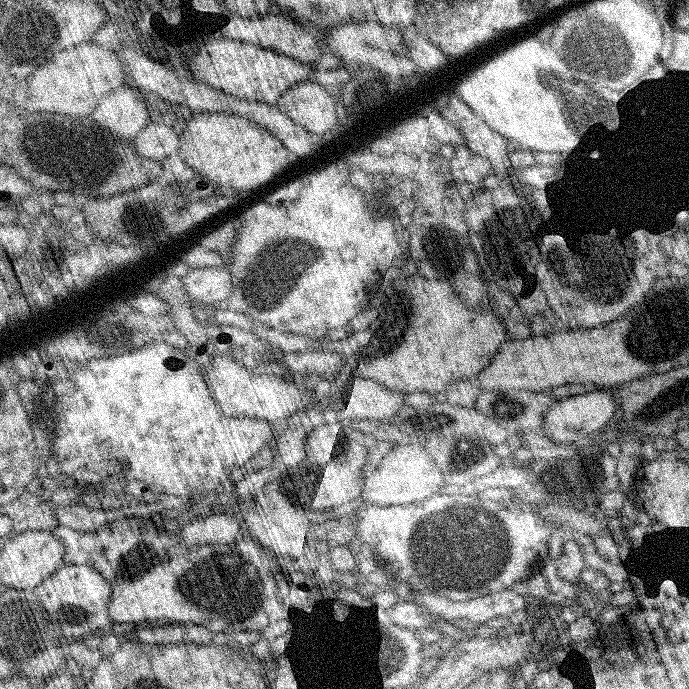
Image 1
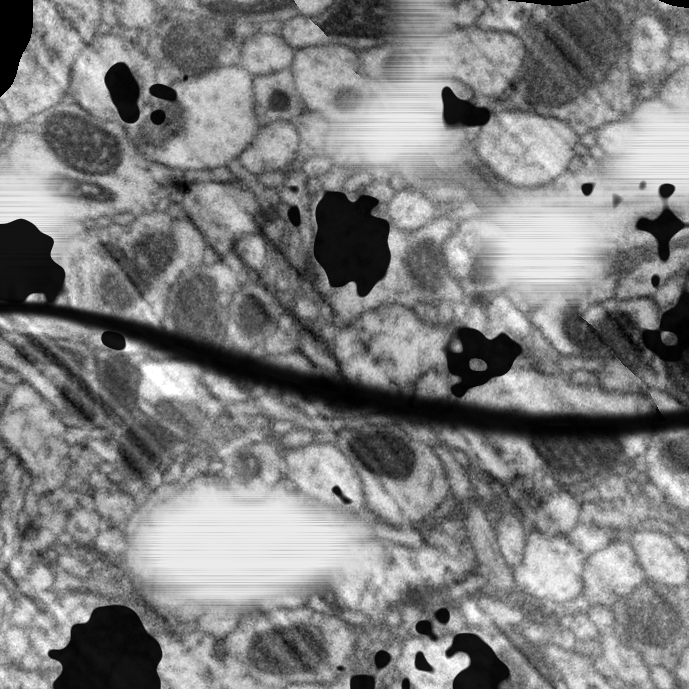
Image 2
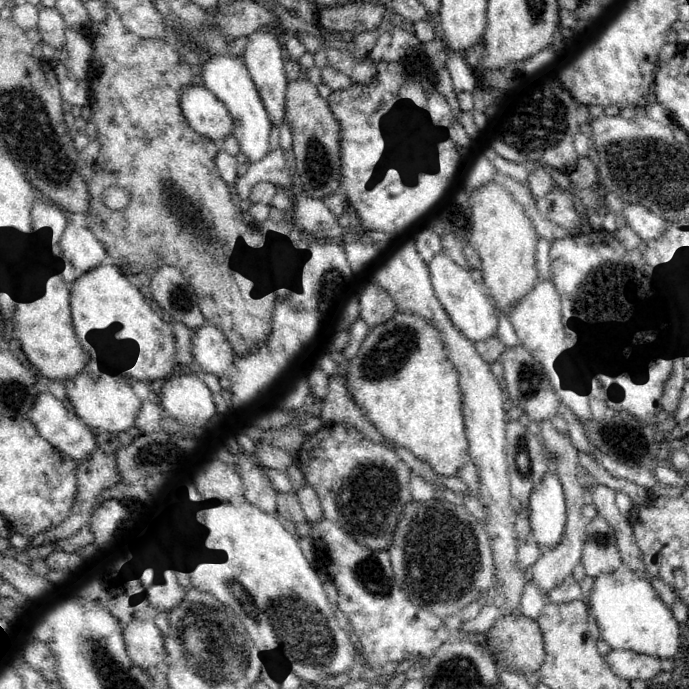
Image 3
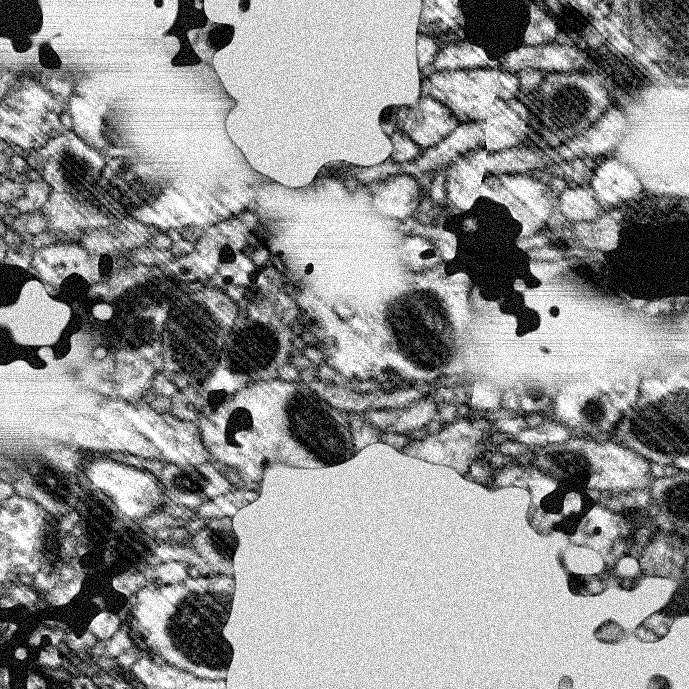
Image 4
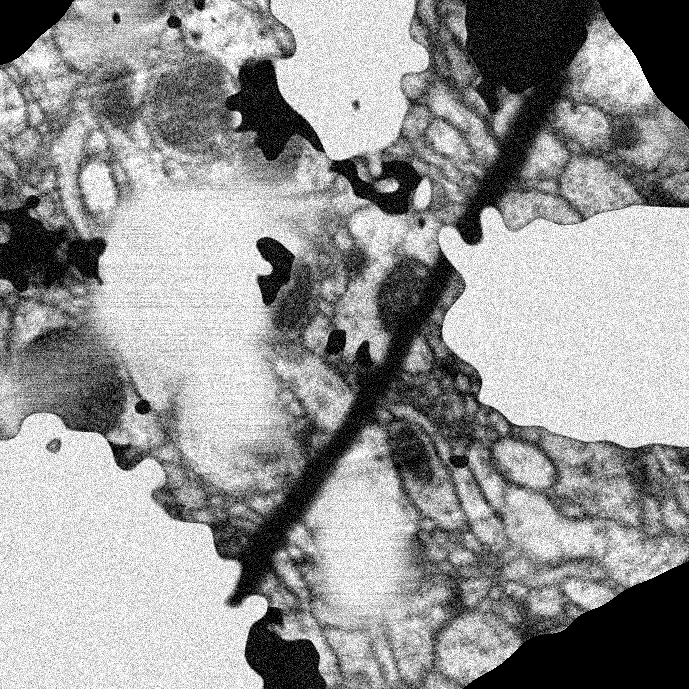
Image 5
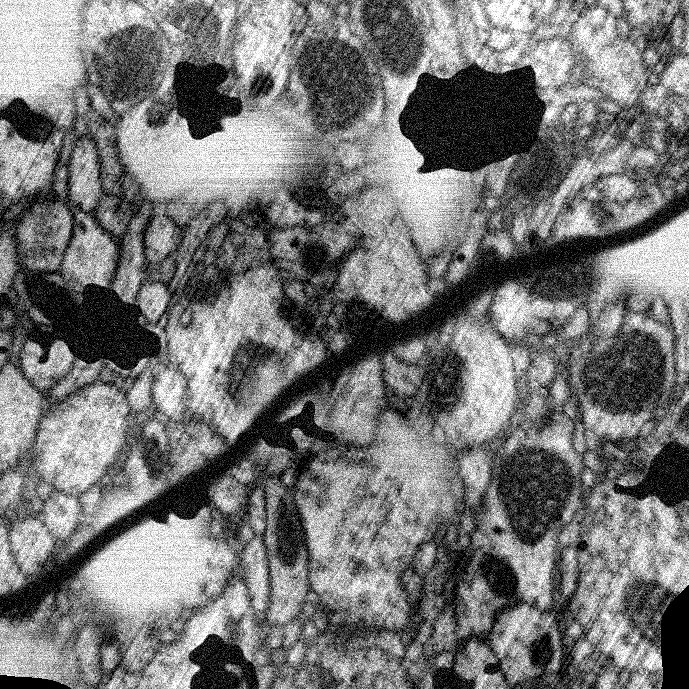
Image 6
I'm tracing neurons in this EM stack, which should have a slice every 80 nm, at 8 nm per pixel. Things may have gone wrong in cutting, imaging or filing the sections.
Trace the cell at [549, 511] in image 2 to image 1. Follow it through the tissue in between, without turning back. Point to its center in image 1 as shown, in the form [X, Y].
[80, 519]

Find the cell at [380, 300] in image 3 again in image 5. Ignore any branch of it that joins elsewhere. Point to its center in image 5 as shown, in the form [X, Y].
[319, 336]

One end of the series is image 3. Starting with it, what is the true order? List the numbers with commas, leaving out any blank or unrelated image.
3, 5, 6, 1, 4, 2

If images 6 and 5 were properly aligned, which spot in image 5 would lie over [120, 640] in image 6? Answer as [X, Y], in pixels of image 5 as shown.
[625, 487]

